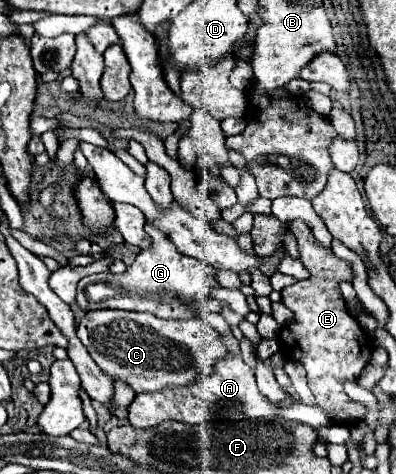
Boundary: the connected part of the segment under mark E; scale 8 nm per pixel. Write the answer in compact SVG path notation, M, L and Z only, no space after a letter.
M292 222L290 230L298 238L300 260L312 272L312 276L282 290L282 302L294 312L294 322L284 326L278 336L280 352L306 368L308 386L312 388L316 406L324 408L334 422L350 424L354 420L362 420L366 414L366 406L348 398L348 394L344 392L344 380L358 380L362 368L370 362L374 342L348 312L346 302L338 290L338 284L342 280L352 280L352 270L344 260L322 248L304 222Z

